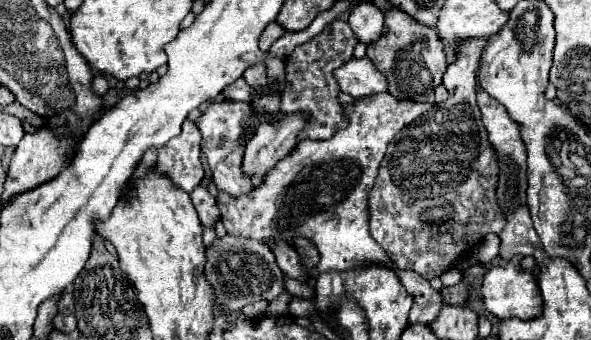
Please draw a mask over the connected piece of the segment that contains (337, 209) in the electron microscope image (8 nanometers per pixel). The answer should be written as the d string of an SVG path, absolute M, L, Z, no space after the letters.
M388 92L360 98L354 106L346 106L346 116L350 120L348 128L338 130L330 140L300 142L288 158L276 164L260 188L244 196L218 192L216 204L228 234L266 242L274 238L276 232L290 232L282 238L288 240L288 244L298 236L314 240L320 252L316 272L348 270L372 262L396 270L384 248L370 236L368 192L378 176L378 166L388 142L428 108L432 108L432 104L398 100Z

